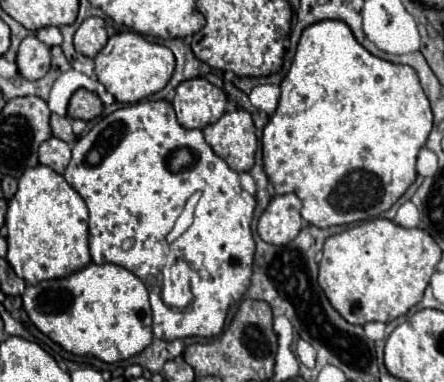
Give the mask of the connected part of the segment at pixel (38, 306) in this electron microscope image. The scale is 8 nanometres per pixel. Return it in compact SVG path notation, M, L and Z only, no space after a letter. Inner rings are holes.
M88 263L70 277L26 287L24 309L30 321L54 343L74 355L94 355L116 363L138 355L152 343L152 313L144 283L128 269L112 263Z

